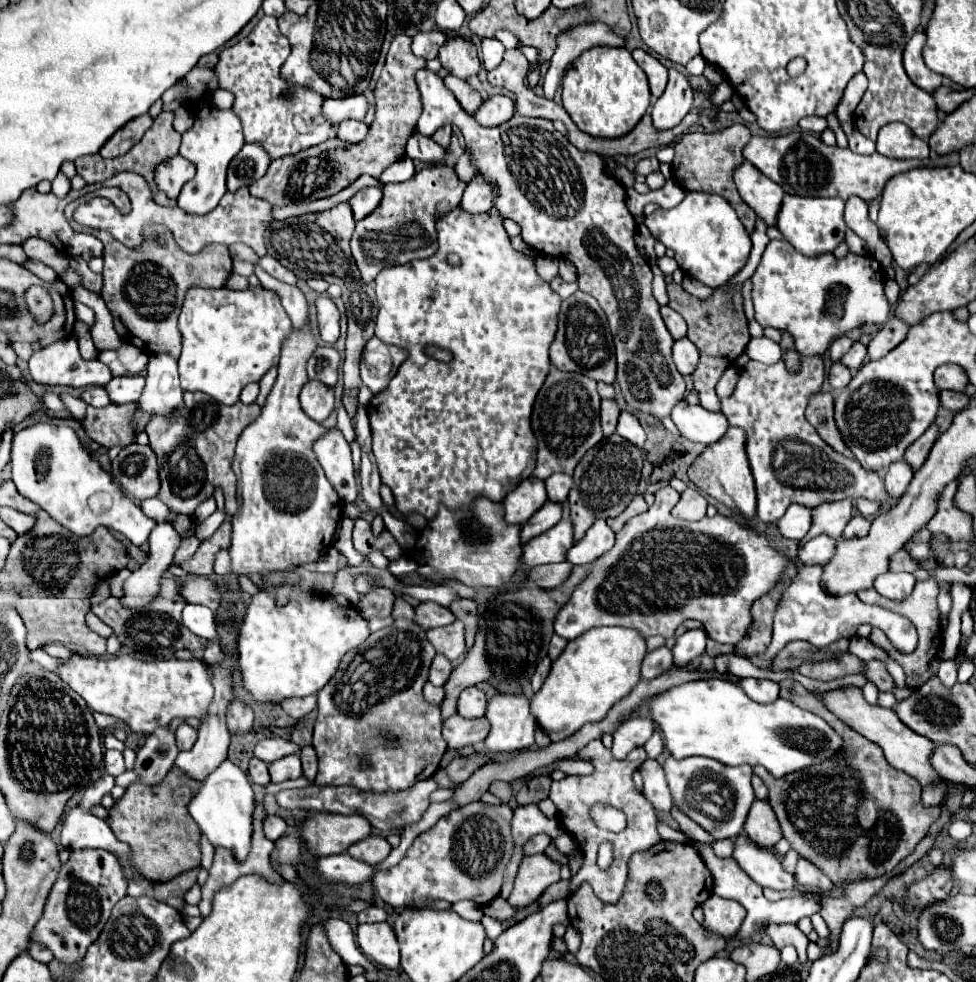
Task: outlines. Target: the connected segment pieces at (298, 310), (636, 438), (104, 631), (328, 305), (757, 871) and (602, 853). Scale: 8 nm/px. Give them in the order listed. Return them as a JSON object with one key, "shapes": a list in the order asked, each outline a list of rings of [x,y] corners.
{"shapes":[[[[256,265],[256,277],[262,281],[262,287],[278,291],[278,297],[280,297],[280,301],[282,301],[282,305],[284,305],[286,313],[290,315],[292,325],[296,329],[304,329],[304,325],[310,323],[310,305],[298,287],[290,287],[286,283],[280,283],[278,279],[272,279],[258,265]]],[[[622,411],[620,413],[620,419],[618,419],[618,429],[616,429],[624,439],[628,439],[630,443],[634,443],[638,449],[644,447],[644,441],[646,441],[646,433],[642,429],[642,425],[638,423],[638,419],[628,413],[628,411]]],[[[92,611],[86,615],[86,623],[88,623],[88,627],[92,629],[92,631],[96,631],[100,637],[104,637],[104,639],[108,639],[110,635],[112,635],[112,629],[102,621],[102,619],[98,619]]],[[[326,295],[316,299],[316,309],[318,309],[318,327],[320,327],[320,337],[326,343],[334,343],[340,335],[340,311],[334,305],[334,301]]],[[[740,835],[736,839],[732,857],[760,887],[784,891],[784,889],[794,889],[796,885],[794,875],[782,869],[780,859],[772,851],[754,845],[746,835]]],[[[604,843],[598,851],[597,864],[602,870],[610,867],[613,861],[613,847],[610,843]]]]}

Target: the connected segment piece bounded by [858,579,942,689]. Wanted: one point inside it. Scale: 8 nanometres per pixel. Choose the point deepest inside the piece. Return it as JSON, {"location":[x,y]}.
{"location":[921,609]}

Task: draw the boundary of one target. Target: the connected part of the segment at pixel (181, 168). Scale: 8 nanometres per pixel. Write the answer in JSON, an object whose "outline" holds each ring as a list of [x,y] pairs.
{"outline":[[[174,155],[172,159],[166,159],[156,167],[154,171],[154,181],[156,187],[170,199],[176,199],[182,185],[190,181],[196,175],[196,167],[192,161],[184,159],[182,155]]]}

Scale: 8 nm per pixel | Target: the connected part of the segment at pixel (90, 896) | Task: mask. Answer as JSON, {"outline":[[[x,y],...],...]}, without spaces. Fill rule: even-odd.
{"outline":[[[104,849],[72,851],[68,863],[62,865],[62,871],[44,905],[44,913],[34,925],[30,939],[34,943],[44,943],[44,947],[48,947],[56,959],[78,963],[86,949],[98,939],[112,907],[126,895],[126,889],[128,879],[112,853]]]}

